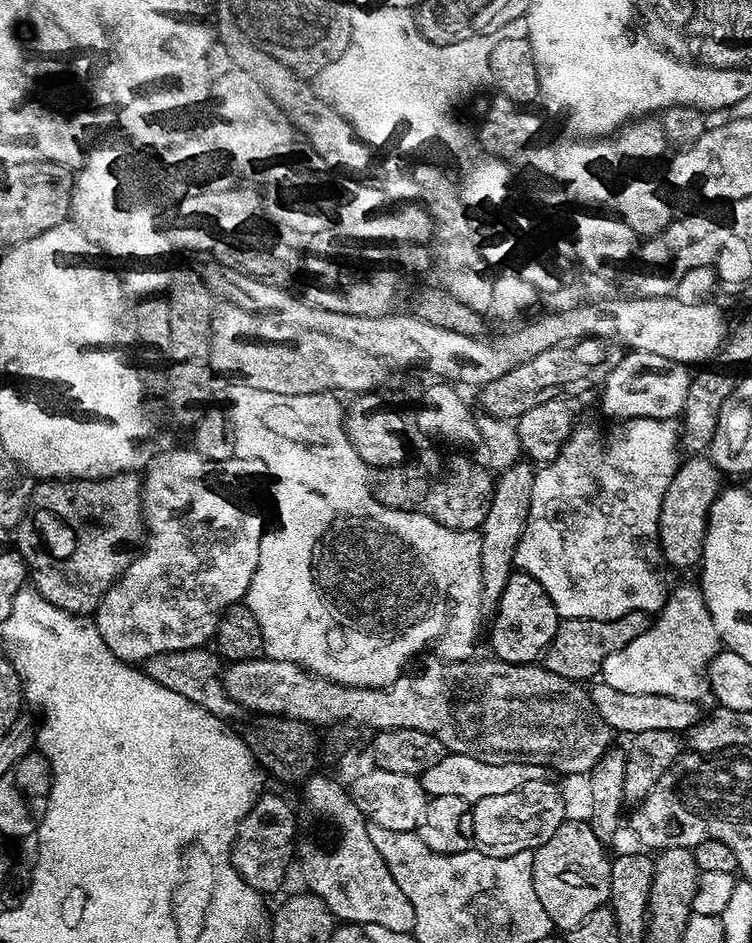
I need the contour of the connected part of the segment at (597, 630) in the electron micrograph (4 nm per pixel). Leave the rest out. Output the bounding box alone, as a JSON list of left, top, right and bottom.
[544,610,651,682]

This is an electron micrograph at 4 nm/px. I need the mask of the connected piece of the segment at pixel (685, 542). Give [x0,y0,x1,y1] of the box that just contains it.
[658,454,720,569]

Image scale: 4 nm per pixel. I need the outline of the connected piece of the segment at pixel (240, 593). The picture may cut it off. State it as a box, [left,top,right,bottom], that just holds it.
[94,447,266,662]

